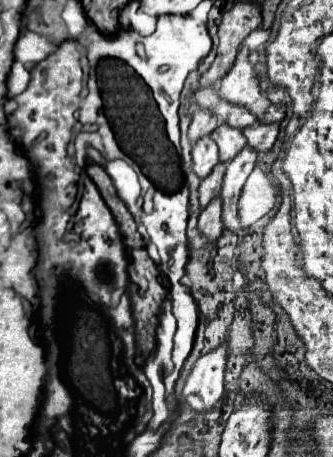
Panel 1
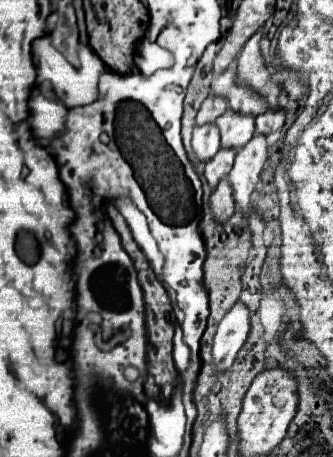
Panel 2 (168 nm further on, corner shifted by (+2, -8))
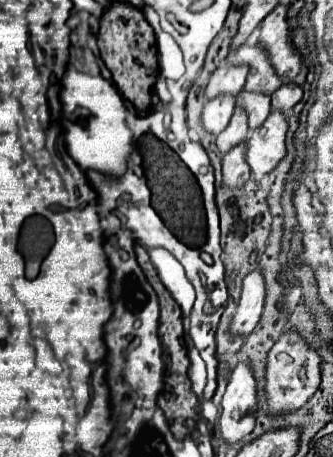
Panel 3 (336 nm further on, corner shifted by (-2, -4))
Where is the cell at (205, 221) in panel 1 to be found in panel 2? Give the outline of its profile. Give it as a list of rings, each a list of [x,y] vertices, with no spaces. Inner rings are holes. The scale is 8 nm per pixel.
[[[219,180],[217,188],[211,194],[211,210],[215,220],[229,220],[235,212],[233,208],[233,190],[229,188],[229,180]]]

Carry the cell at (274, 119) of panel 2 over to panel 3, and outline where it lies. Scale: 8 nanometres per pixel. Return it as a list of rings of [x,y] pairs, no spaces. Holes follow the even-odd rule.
[[[281,86],[273,96],[271,96],[271,110],[279,110],[283,114],[289,114],[293,106],[301,100],[303,88],[301,86]]]

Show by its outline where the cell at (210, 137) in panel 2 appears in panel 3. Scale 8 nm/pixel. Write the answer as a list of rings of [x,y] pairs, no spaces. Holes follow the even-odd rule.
[[[219,96],[217,100],[209,100],[201,116],[205,132],[209,132],[211,136],[219,136],[227,128],[233,108],[233,96]]]

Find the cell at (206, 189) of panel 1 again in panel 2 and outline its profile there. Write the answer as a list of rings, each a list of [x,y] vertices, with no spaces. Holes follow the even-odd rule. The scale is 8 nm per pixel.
[[[219,148],[219,152],[213,156],[213,160],[207,160],[205,166],[205,178],[211,188],[217,186],[221,178],[225,178],[233,166],[237,150],[235,148]]]

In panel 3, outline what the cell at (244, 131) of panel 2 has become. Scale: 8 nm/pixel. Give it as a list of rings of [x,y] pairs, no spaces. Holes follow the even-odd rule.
[[[241,92],[235,98],[235,106],[241,108],[241,110],[245,110],[247,124],[249,124],[251,130],[259,128],[267,120],[267,116],[271,114],[269,102],[271,102],[269,96],[257,96],[253,92]]]

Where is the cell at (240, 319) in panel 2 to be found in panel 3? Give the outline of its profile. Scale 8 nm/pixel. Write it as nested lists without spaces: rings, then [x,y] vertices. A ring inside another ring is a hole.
[[[253,270],[243,280],[243,292],[241,292],[237,310],[231,318],[229,332],[239,334],[243,338],[249,336],[253,332],[253,328],[257,326],[257,322],[259,322],[263,302],[265,302],[265,282],[263,282],[261,272]]]

